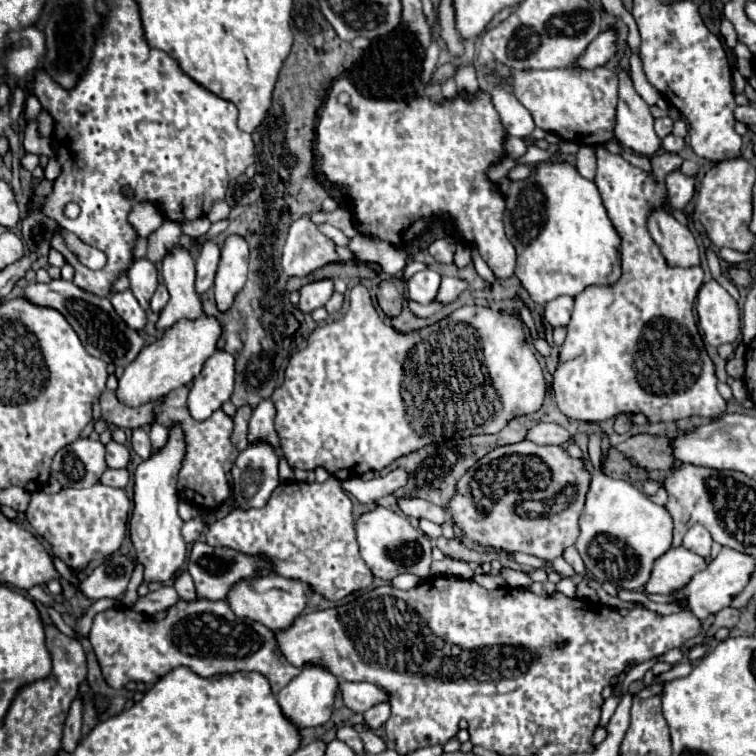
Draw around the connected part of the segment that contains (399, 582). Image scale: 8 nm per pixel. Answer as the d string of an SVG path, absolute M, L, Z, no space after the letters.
M398 574L398 576L392 580L392 584L394 584L396 588L402 588L402 590L410 590L410 588L414 588L418 582L420 582L420 578L414 576L414 574Z

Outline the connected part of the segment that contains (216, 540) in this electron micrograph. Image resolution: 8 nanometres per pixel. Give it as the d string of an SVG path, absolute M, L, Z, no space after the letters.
M334 476L322 484L282 482L266 506L232 510L228 516L216 520L206 532L206 542L248 556L262 556L270 562L270 572L290 580L302 580L312 592L332 602L374 582L374 574L362 562L354 538L352 502Z

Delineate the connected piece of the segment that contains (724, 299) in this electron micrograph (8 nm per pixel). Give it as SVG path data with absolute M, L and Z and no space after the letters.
M716 280L702 284L696 310L699 330L705 344L720 346L734 342L740 336L738 302Z

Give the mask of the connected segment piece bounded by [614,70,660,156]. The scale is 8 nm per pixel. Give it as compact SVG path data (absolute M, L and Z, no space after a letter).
M618 70L618 114L614 136L622 146L632 148L636 154L650 156L660 148L660 138L654 132L654 118L648 104L632 86L626 70Z

